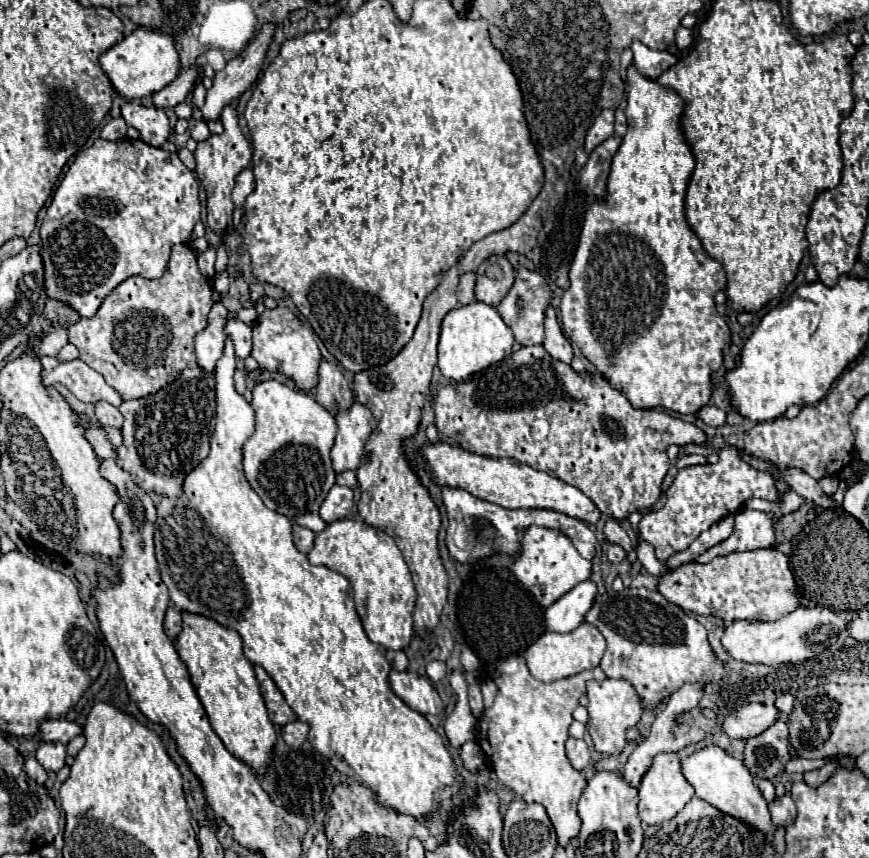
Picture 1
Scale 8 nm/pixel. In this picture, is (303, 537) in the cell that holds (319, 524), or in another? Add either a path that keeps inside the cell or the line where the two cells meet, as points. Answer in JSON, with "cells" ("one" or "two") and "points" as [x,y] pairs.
{"cells":"two","points":[[293,523],[299,524],[300,526],[304,526],[304,528],[309,528],[310,530],[312,530],[312,532],[316,533]]}

